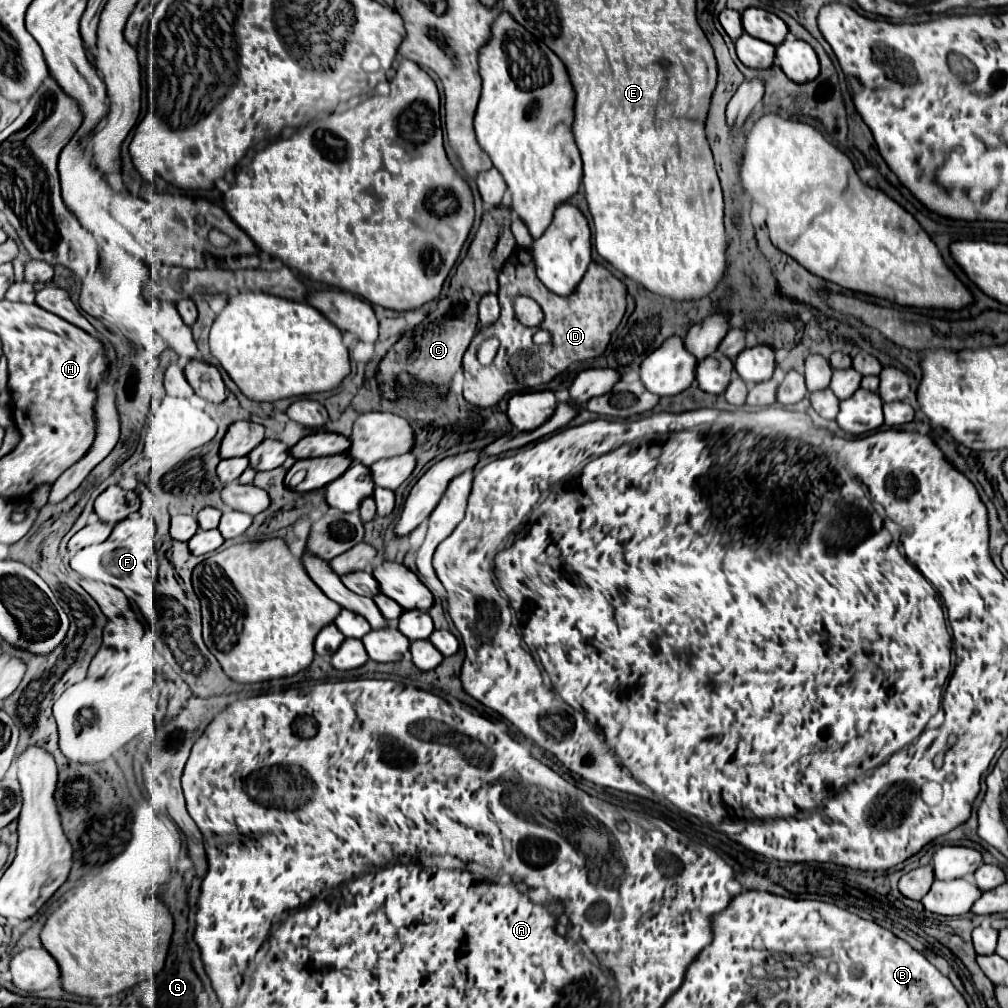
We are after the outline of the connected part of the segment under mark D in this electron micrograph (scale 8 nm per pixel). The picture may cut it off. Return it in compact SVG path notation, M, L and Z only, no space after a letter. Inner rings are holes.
M517 247L513 255L509 257L509 261L503 265L499 273L499 287L501 287L499 289L499 303L501 303L499 321L491 325L489 329L483 329L483 331L479 329L469 349L463 355L463 373L465 373L463 395L469 403L477 407L493 407L507 393L513 393L513 391L537 389L539 385L545 385L553 377L563 373L571 363L599 357L605 351L611 339L611 333L617 329L627 309L627 299L625 299L627 287L603 265L591 263L581 283L577 285L577 291L569 297L561 297L561 295L553 295L551 291L545 291L545 285L535 275L533 255L529 255L529 249L521 249L521 247ZM519 295L539 299L539 307L543 309L543 315L545 315L539 327L525 327L517 321L515 311L513 311L513 299ZM537 329L551 331L553 335L551 343L535 345L531 337L535 335ZM489 337L499 339L499 351L493 363L485 367L477 359L477 349Z

